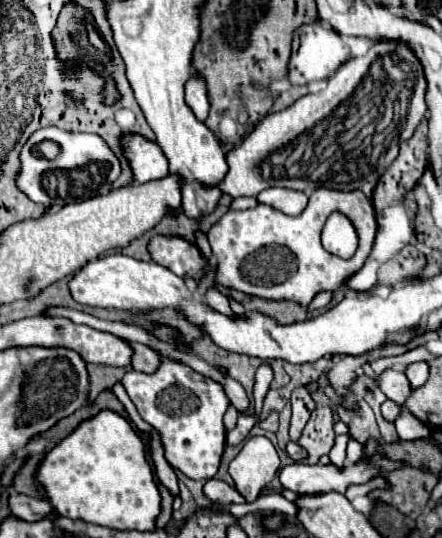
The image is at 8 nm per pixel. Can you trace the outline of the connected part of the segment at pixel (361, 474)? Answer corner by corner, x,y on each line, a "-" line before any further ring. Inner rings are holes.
375,456
371,464
359,460
353,466
345,466
341,470
335,464
309,466
309,464
295,462
291,466
281,468
279,480
281,480
283,488
297,492
297,494
313,494
313,492
343,494
349,484
363,484
363,482
371,480
379,472
379,468
395,470
399,466
401,466
401,462
389,460
385,456

